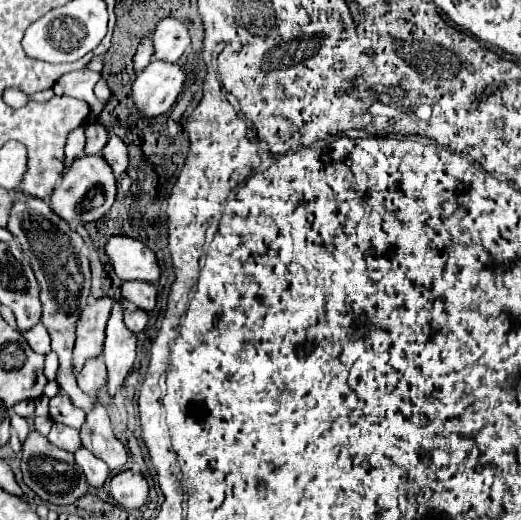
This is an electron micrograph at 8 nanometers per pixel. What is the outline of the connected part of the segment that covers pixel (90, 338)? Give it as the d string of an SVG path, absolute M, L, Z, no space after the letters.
M112 298L96 300L82 310L78 330L76 330L76 346L74 346L74 368L82 370L86 360L102 356L104 348L104 330L110 316Z

